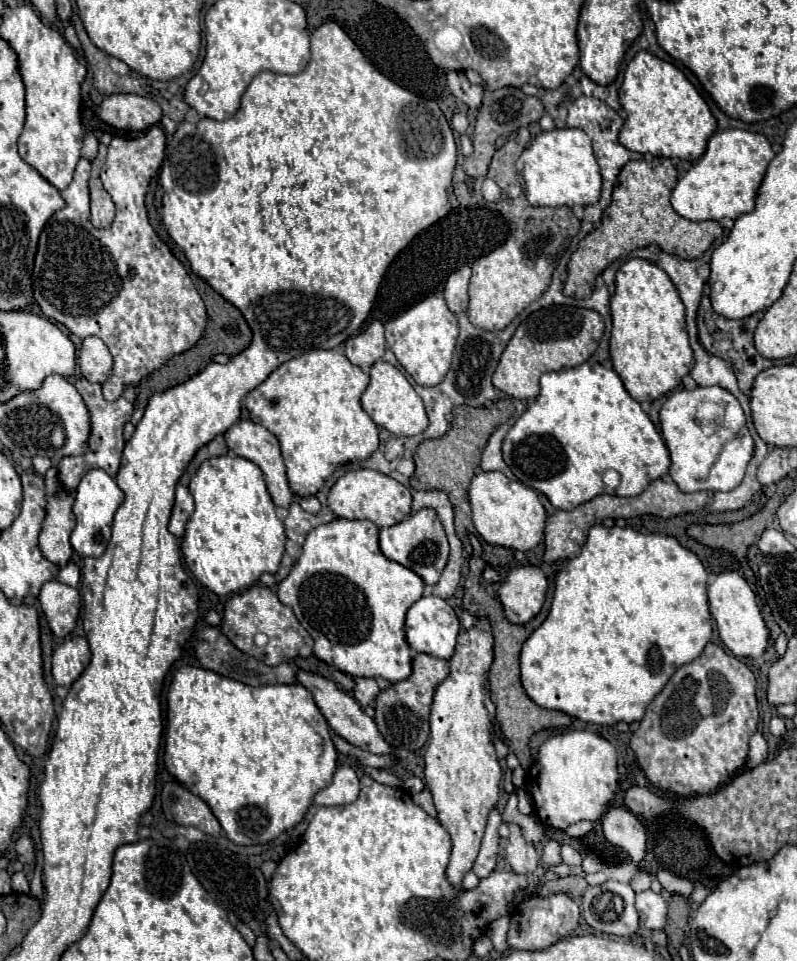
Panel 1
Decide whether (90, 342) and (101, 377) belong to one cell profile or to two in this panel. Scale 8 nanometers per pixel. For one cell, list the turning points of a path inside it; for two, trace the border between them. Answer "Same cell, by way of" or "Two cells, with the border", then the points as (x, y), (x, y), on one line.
Same cell, by way of (104, 366)

